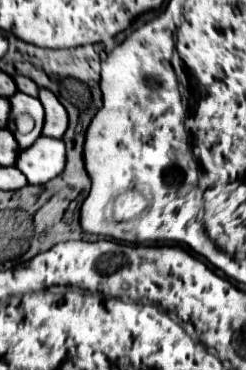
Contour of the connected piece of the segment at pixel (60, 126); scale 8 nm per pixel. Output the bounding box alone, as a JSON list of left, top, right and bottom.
[38,89,68,139]

